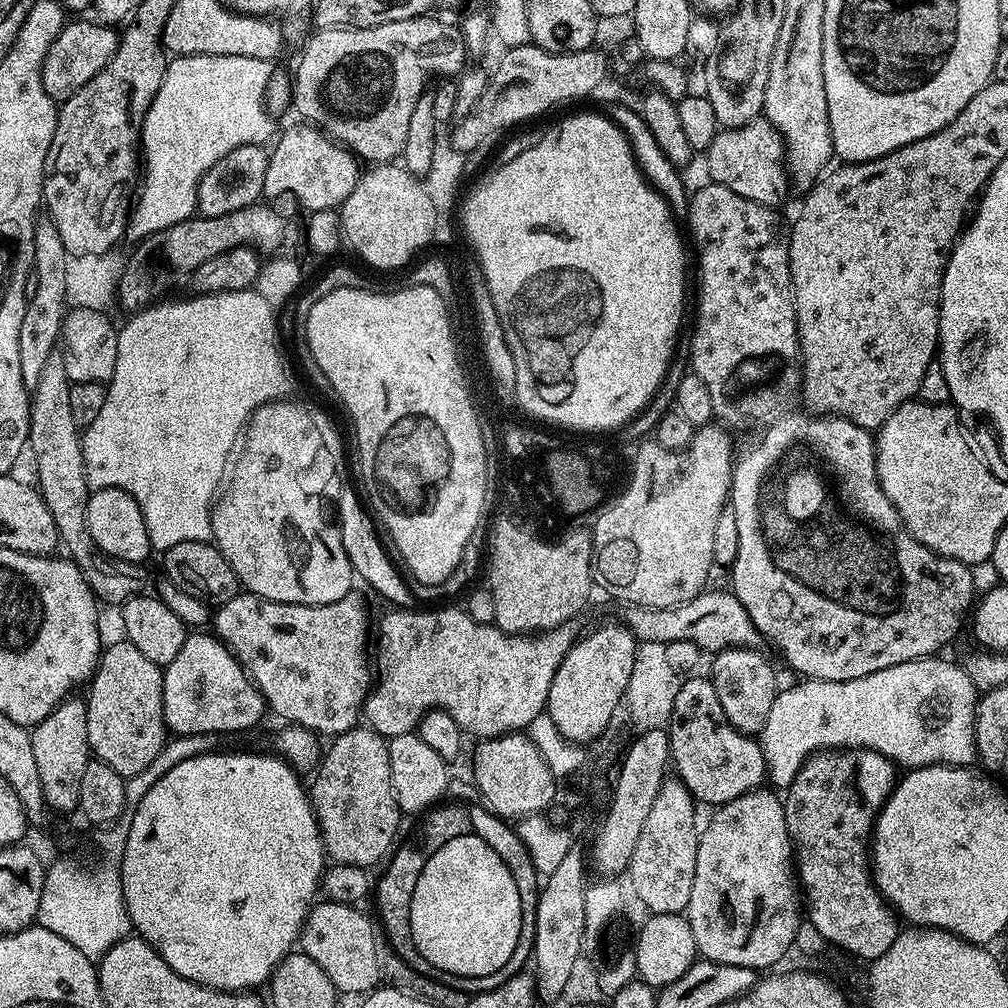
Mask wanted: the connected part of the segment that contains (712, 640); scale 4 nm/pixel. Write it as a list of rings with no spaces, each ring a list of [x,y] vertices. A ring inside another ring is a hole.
[[[705,590],[690,602],[680,605],[679,608],[632,606],[627,611],[622,620],[637,641],[645,640],[665,645],[679,640],[689,640],[708,654],[721,652],[724,648],[759,649],[762,644],[759,630],[754,626],[754,622],[750,622],[746,614],[746,606],[742,606],[742,602],[738,602],[738,598],[728,590],[724,592]]]

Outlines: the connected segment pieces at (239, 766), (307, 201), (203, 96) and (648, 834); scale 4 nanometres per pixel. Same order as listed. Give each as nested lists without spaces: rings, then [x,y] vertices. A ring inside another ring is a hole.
[[[212,751],[179,762],[178,766],[151,786],[134,814],[129,837],[126,838],[124,856],[119,860],[119,872],[125,908],[135,935],[147,942],[170,966],[170,970],[190,982],[217,988],[220,992],[247,992],[256,990],[259,984],[267,985],[272,979],[273,970],[279,966],[280,959],[297,947],[300,932],[304,929],[304,919],[317,899],[318,889],[322,884],[326,853],[312,809],[309,789],[300,785],[301,777],[296,769],[275,754],[263,756],[260,752],[224,751]]]
[[[296,122],[279,136],[280,133],[268,152],[264,196],[293,196],[308,212],[339,209],[361,178],[357,157],[311,124]]]
[[[190,55],[173,57],[167,66],[166,74],[162,78],[162,86],[158,86],[158,94],[154,94],[154,102],[148,107],[148,112],[144,116],[144,125],[140,127],[138,137],[139,147],[142,149],[142,179],[138,184],[138,195],[135,197],[132,205],[132,211],[128,217],[127,235],[135,238],[143,238],[151,236],[153,232],[159,232],[161,228],[169,228],[183,220],[190,220],[197,215],[196,211],[196,191],[200,185],[200,180],[206,174],[206,170],[210,166],[214,166],[214,162],[218,162],[218,158],[226,158],[226,154],[230,154],[230,150],[234,150],[238,146],[246,146],[247,144],[263,145],[264,140],[271,141],[274,136],[272,132],[273,113],[268,111],[268,83],[272,78],[274,68],[273,65],[264,59],[245,58],[242,55]]]
[[[679,778],[665,779],[658,790],[658,798],[654,798],[654,806],[650,806],[650,814],[646,814],[646,826],[642,826],[642,834],[638,834],[638,846],[634,846],[634,854],[628,863],[627,879],[632,879],[632,888],[636,896],[649,909],[651,915],[683,913],[690,902],[690,890],[694,890],[694,866],[698,862],[698,824],[696,828],[697,801],[690,790]]]

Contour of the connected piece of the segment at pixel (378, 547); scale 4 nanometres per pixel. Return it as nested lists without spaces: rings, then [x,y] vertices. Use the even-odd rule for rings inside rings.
[[[348,486],[341,487],[340,495],[336,500],[336,513],[340,537],[346,549],[347,558],[351,562],[353,573],[359,579],[361,577],[378,595],[390,602],[391,607],[400,610],[411,609],[415,605],[416,599],[411,592],[409,583],[404,582],[403,575],[401,575],[402,577],[397,576],[393,566],[395,563],[379,542],[371,515],[366,508],[365,510],[362,508],[357,494]]]

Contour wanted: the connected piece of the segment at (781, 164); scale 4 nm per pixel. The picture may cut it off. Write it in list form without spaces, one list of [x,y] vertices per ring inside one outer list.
[[[757,118],[741,128],[726,128],[717,132],[714,142],[703,153],[710,168],[711,183],[721,184],[750,202],[779,205],[780,196],[790,189],[784,159],[784,140],[769,120]]]

